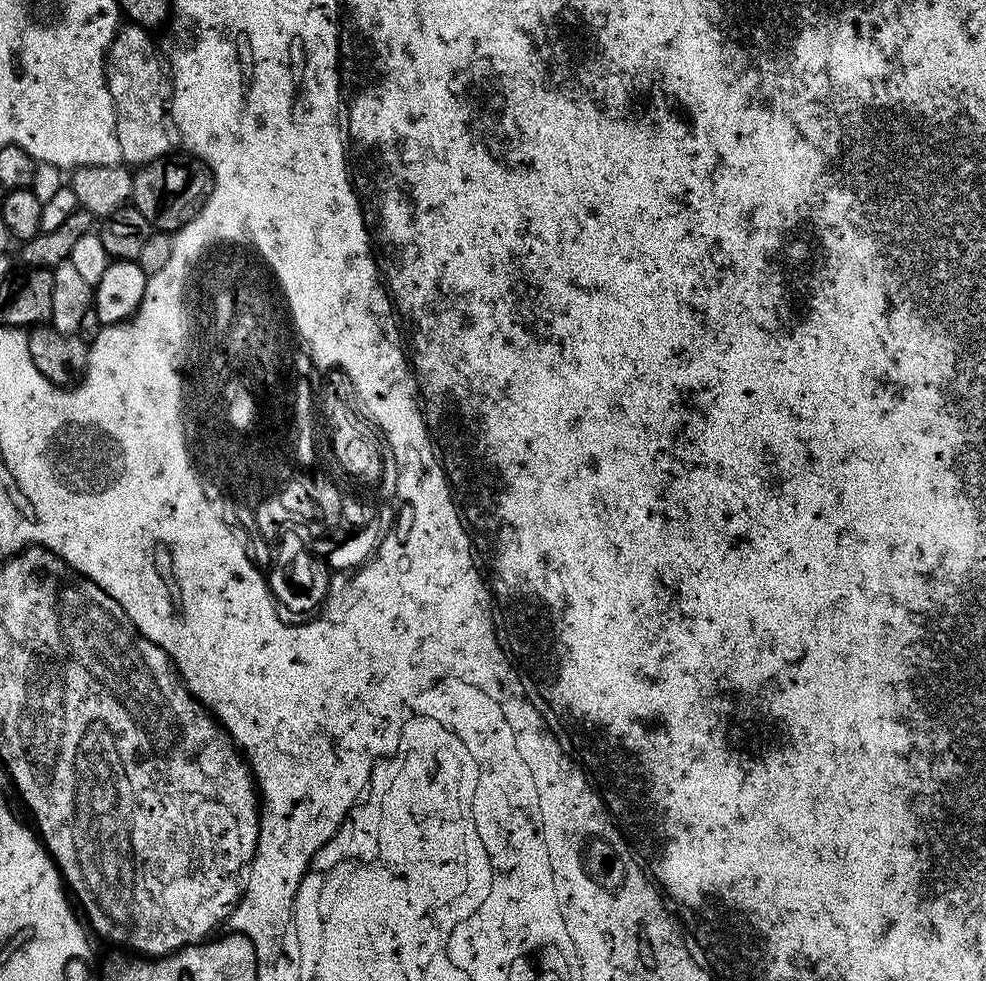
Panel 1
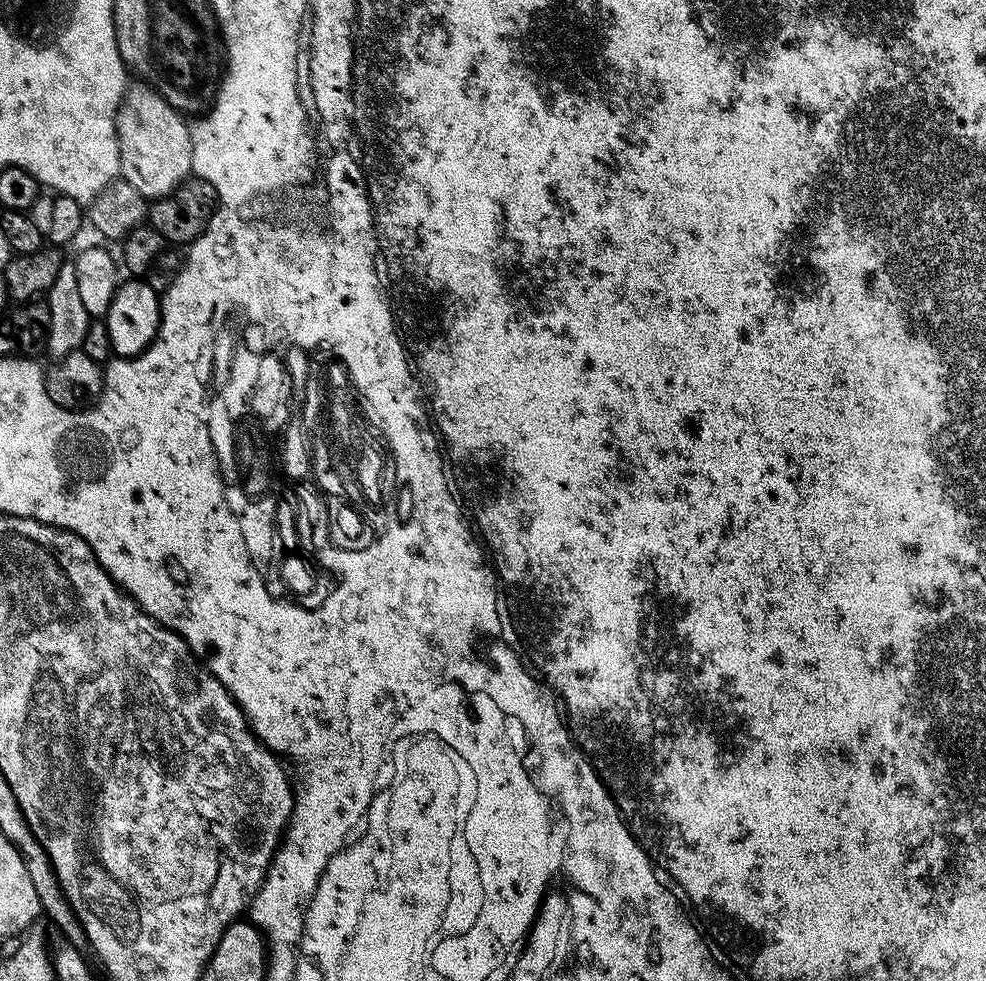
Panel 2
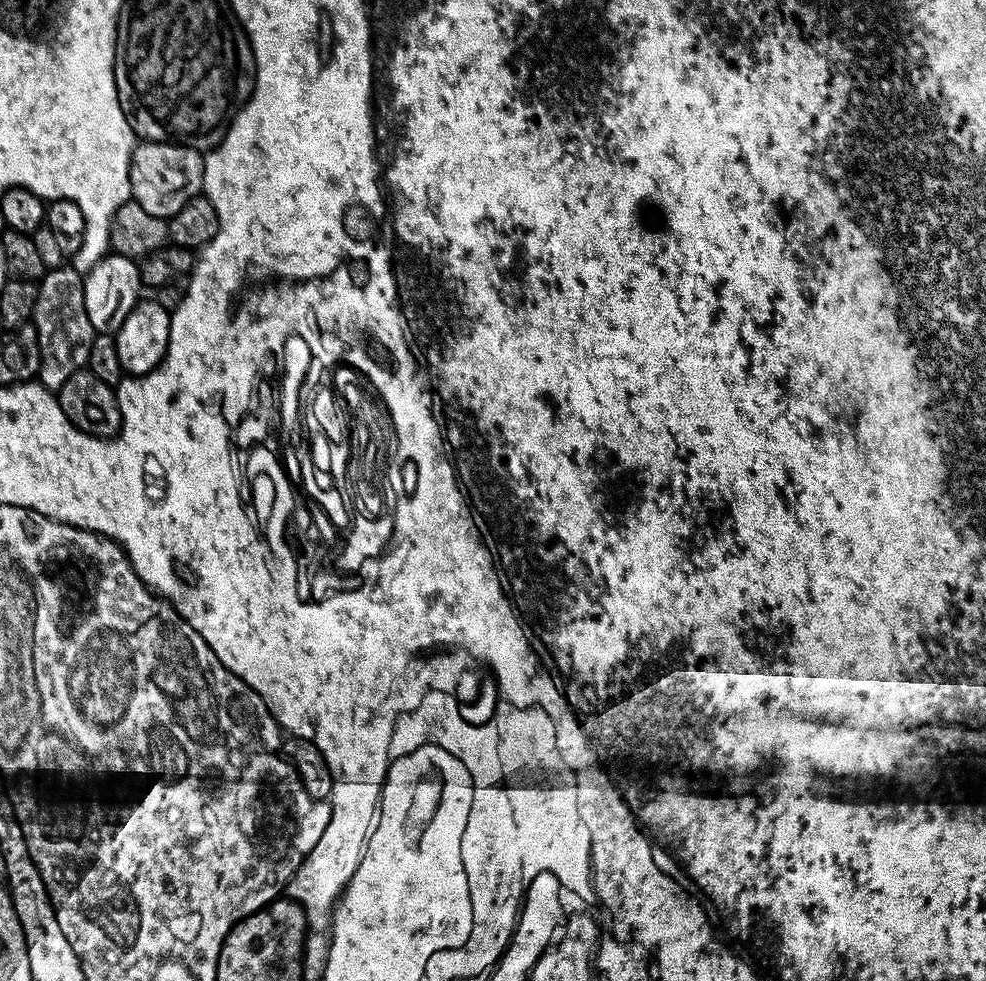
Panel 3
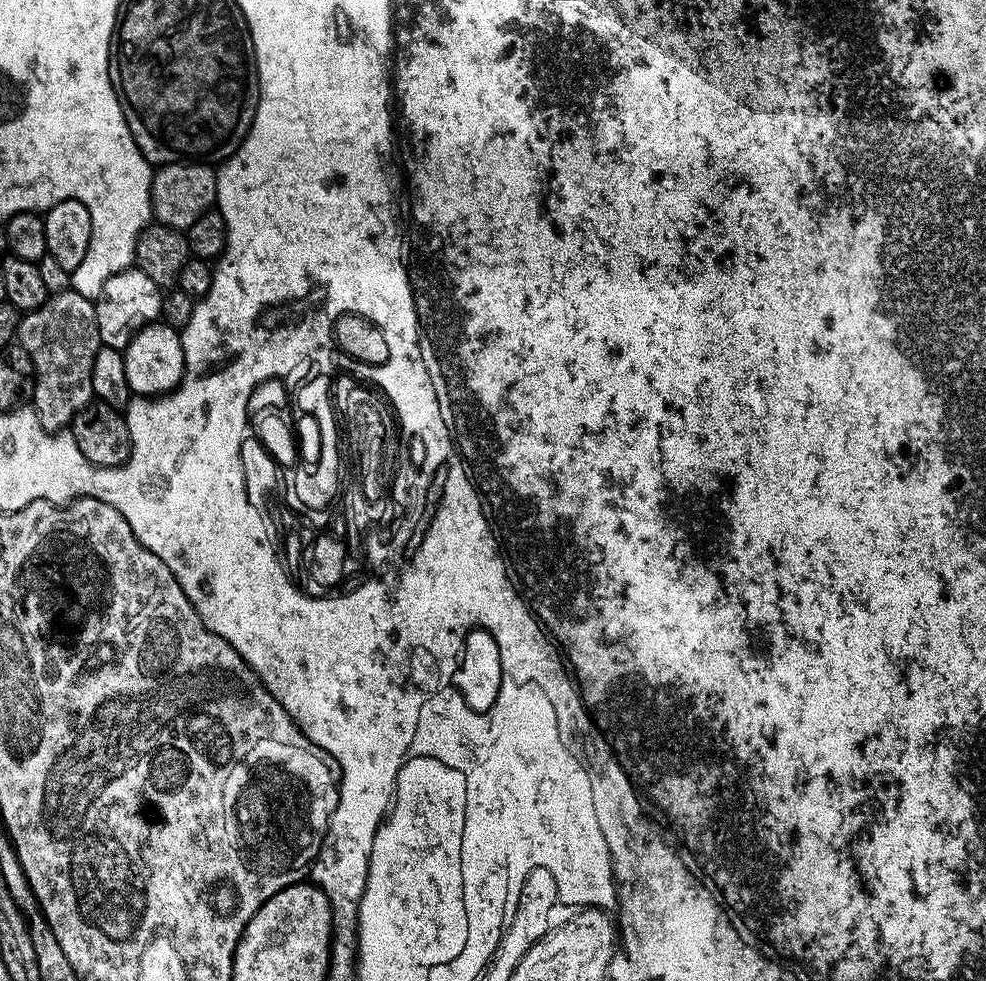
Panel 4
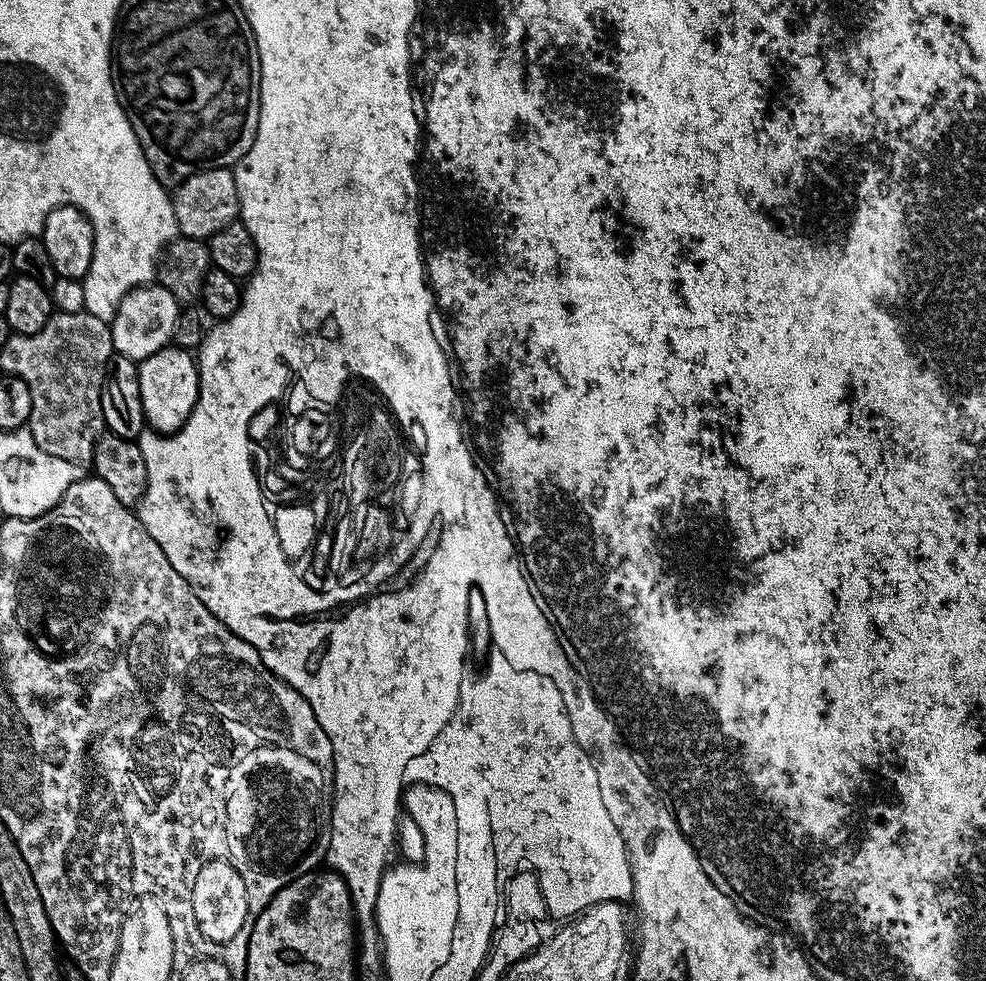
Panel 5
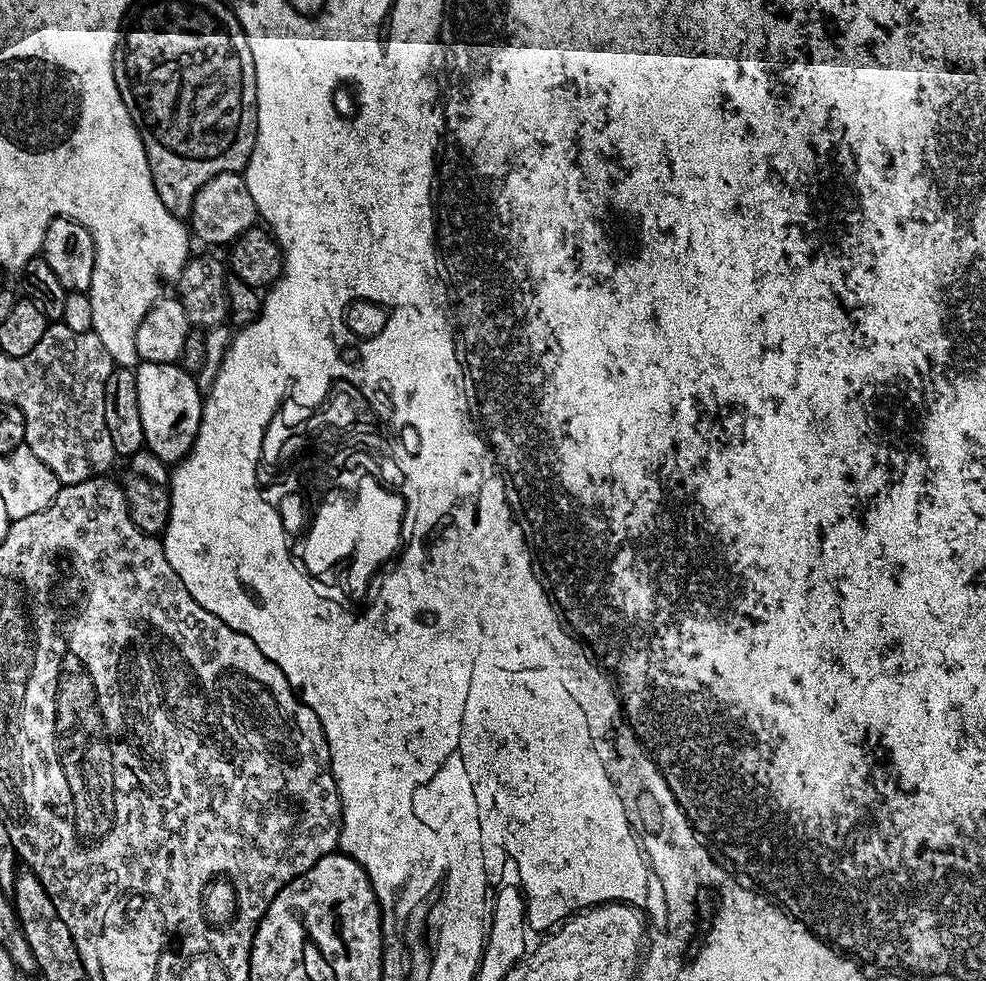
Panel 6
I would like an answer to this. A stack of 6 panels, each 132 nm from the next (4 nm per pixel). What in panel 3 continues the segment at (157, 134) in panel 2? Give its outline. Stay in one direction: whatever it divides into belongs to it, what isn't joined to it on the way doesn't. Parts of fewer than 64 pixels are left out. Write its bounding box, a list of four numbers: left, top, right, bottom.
[130,140,204,220]

